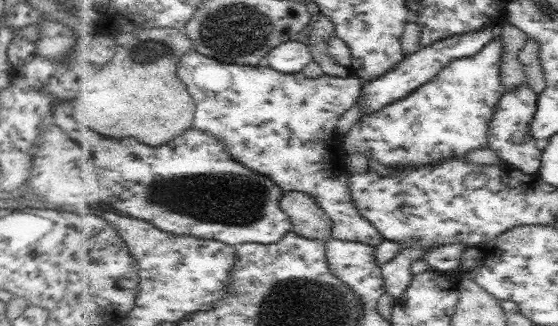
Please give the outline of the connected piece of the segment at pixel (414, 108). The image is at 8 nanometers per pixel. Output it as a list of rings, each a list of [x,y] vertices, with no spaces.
[[[502,39],[492,41],[482,53],[453,61],[433,81],[422,85],[401,101],[392,103],[379,113],[368,113],[345,136],[344,147],[349,154],[366,153],[389,167],[426,166],[441,164],[456,157],[467,157],[469,152],[490,147],[491,125],[498,113],[502,97],[509,90],[502,76],[505,46]]]

